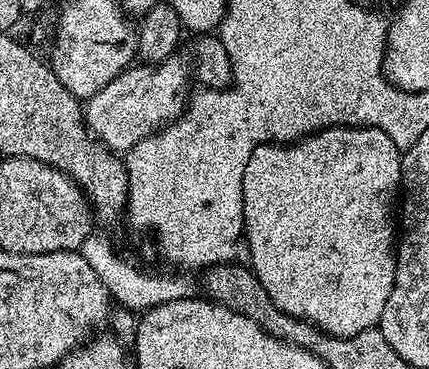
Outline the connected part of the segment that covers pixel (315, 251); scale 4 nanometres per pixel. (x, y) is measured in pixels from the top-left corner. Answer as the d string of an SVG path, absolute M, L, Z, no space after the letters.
M335 125L332 129L321 129L317 133L310 133L300 141L260 145L255 147L255 151L251 151L251 159L247 159L247 167L243 167L241 176L241 202L245 220L243 241L244 244L249 244L248 264L259 279L259 283L263 283L263 291L271 295L271 303L275 303L279 311L287 311L287 315L295 315L299 319L309 321L324 333L336 337L359 335L359 331L372 329L380 322L383 307L387 307L387 299L391 295L397 266L395 206L398 204L401 189L402 156L403 151L395 147L395 139L391 139L387 131L366 125Z

